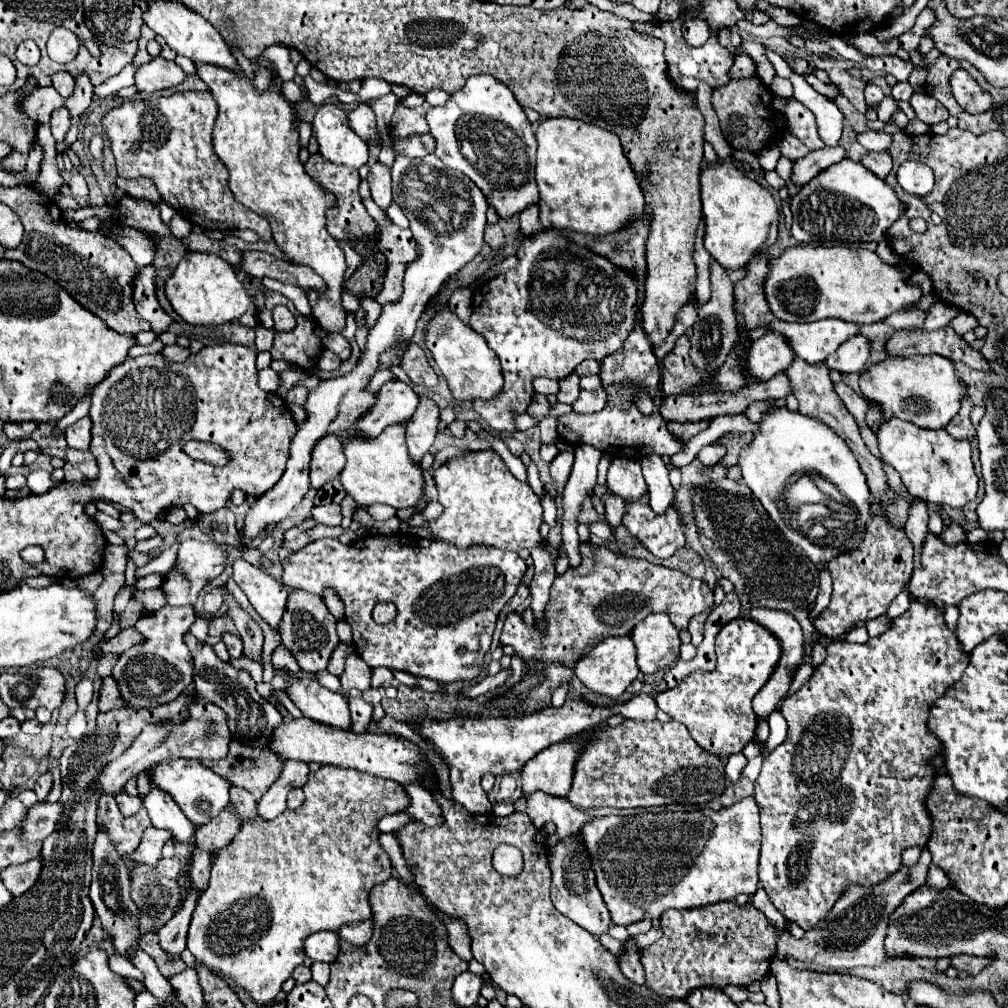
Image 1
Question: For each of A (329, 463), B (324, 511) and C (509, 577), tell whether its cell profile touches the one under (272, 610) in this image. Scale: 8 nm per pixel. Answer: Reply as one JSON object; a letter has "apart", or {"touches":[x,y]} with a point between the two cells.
{"A":"apart","B":"apart","C":{"touches":[284,585]}}

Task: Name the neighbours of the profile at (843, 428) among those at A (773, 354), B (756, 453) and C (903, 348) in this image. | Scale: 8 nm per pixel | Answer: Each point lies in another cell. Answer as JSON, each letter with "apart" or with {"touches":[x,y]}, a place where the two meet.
{"A":{"touches":[789,365]},"B":{"touches":[845,444]},"C":"apart"}

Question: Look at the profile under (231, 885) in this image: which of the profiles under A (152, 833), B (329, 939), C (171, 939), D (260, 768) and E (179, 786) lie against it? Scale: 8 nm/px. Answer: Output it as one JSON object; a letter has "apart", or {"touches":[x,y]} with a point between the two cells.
{"A":"apart","B":{"touches":[312,934]},"C":{"touches":[191,919]},"D":{"touches":[245,790]},"E":{"touches":[230,794]}}

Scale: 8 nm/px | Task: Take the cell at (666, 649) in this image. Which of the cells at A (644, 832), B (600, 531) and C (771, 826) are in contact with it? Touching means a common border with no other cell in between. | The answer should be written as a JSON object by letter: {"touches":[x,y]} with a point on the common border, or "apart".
{"A":"apart","B":"apart","C":"apart"}

